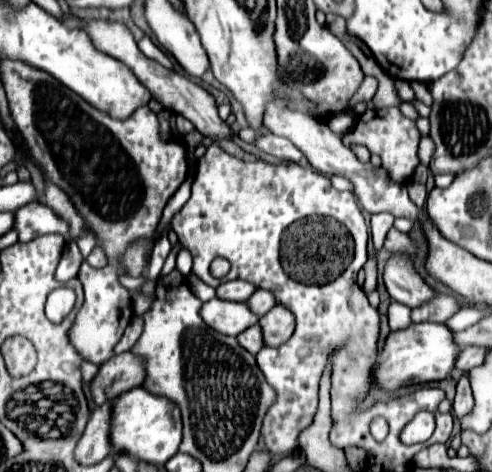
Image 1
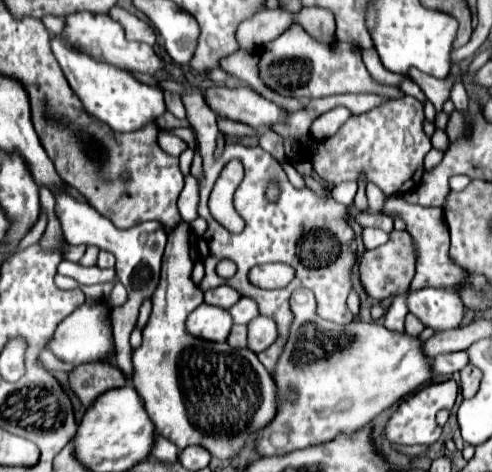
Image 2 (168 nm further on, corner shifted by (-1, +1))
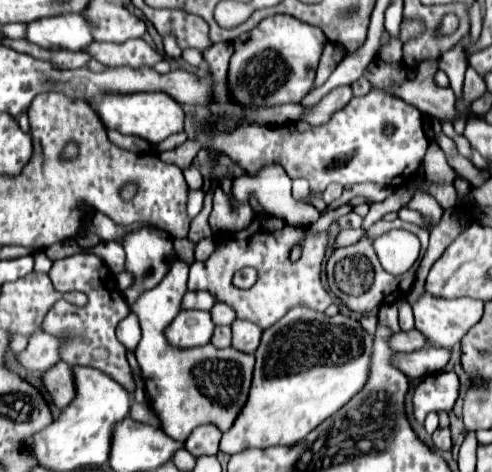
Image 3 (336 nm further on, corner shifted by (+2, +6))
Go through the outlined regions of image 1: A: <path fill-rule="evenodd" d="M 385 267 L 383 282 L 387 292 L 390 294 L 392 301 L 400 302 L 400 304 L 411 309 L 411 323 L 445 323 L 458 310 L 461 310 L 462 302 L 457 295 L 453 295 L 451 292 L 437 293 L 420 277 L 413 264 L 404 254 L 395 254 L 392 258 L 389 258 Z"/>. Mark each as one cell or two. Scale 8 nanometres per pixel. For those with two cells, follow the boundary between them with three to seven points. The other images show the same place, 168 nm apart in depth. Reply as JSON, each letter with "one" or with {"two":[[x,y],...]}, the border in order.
{"A":{"two":[[437,293],[428,302],[411,309]]}}

